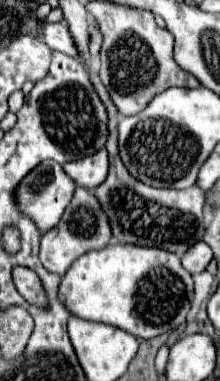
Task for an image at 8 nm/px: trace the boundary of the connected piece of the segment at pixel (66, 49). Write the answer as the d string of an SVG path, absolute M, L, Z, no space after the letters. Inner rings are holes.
M48 23L44 27L44 39L46 39L50 49L62 51L62 53L66 53L70 57L76 57L76 59L80 57L80 49L76 47L74 37L70 35L66 23Z

